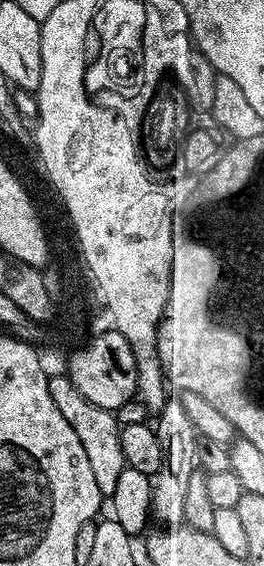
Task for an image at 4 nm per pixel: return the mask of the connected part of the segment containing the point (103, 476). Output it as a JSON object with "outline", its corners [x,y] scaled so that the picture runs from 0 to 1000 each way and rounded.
{"outline":[[[254,661],[186,663],[182,687],[189,703],[205,703],[205,717],[220,717],[235,739],[250,739],[250,746],[265,746],[265,753],[280,753],[280,767],[295,767],[295,776],[311,779],[311,795],[326,795],[326,811],[341,814],[356,846],[371,850],[383,878],[420,880],[447,859],[447,843],[477,825],[455,779],[458,753],[439,744],[436,726],[348,716],[326,703],[311,703],[295,682],[280,682],[280,675]]]}

